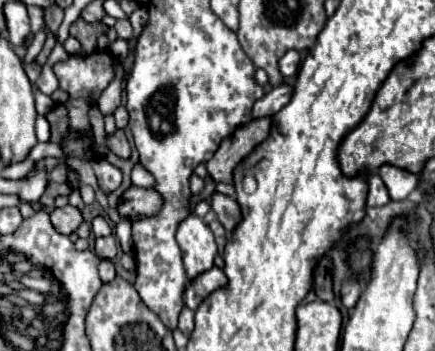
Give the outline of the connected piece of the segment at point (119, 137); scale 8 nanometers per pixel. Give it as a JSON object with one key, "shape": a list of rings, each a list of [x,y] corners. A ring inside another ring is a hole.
{"shape":[[[117,129],[113,137],[107,137],[107,145],[117,157],[121,157],[121,159],[131,157],[131,145],[129,145],[129,141],[127,141],[127,137],[125,137],[125,133],[121,129]]]}

